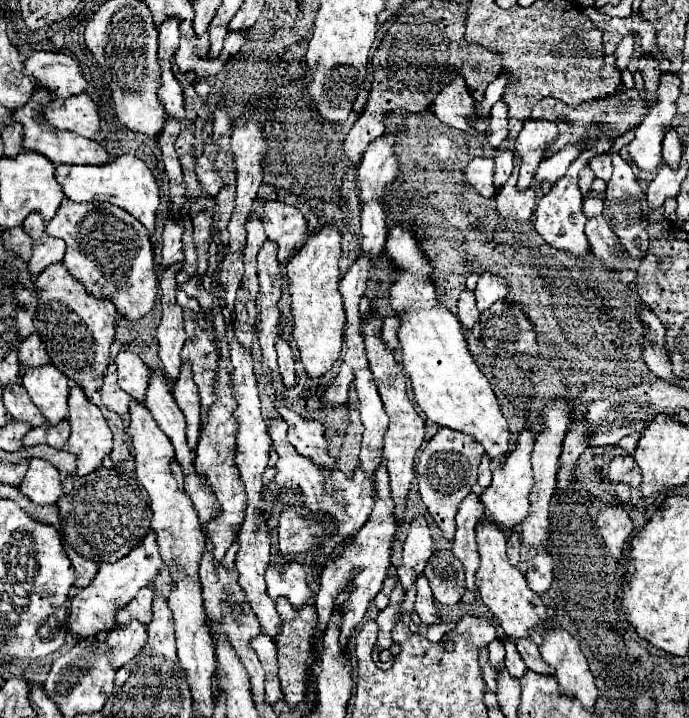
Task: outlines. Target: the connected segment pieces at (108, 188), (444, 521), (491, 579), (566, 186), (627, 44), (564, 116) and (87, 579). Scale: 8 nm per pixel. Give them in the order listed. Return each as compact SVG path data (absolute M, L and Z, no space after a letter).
M119 156L111 160L105 166L57 166L55 180L61 184L65 196L73 202L93 202L103 200L111 202L123 210L127 210L131 216L135 216L149 232L149 238L153 238L155 232L155 214L159 206L159 188L151 174L151 170L135 156Z
M439 428L437 434L427 442L427 446L423 448L423 452L419 456L417 486L419 486L421 500L449 542L455 536L457 508L463 502L463 498L477 484L477 468L479 468L479 460L483 454L485 454L483 446L479 446L479 442L471 440L471 436L449 430L449 428Z
M481 520L475 528L475 536L477 536L477 552L481 558L481 564L479 564L479 570L475 576L477 578L475 584L477 584L481 600L491 610L491 614L499 622L501 632L505 636L509 636L513 640L529 638L529 630L539 630L547 616L547 610L545 610L541 598L527 588L525 576L507 562L505 530L501 530L497 524Z
M601 139L597 141L594 147L586 152L583 152L567 170L567 174L563 178L559 178L555 182L555 186L551 188L549 194L541 196L539 202L537 202L537 208L535 208L535 230L545 238L547 244L551 244L553 248L557 250L565 250L573 256L587 256L589 254L589 242L587 242L587 236L583 232L583 226L587 222L587 216L583 214L581 206L583 206L583 196L579 192L579 186L577 186L577 178L579 178L579 170L589 164L589 160L597 154L602 154L607 152L614 141L612 139Z
M627 36L619 44L619 48L615 50L615 68L619 72L623 72L627 68L627 64L629 64L629 60L633 58L633 46L635 46L635 36Z
M647 56L647 58L643 58L643 80L645 80L645 90L647 90L647 100L641 100L637 88L623 88L621 94L607 96L607 98L595 100L591 104L579 106L579 108L569 108L567 104L555 100L555 98L543 98L539 104L533 106L531 116L533 118L547 118L547 120L551 120L551 122L555 122L559 126L559 136L551 144L551 148L545 152L545 156L549 158L557 150L561 150L565 144L581 142L583 136L589 132L589 128L593 124L597 124L603 130L603 136L601 138L615 138L615 136L625 134L627 130L635 130L639 126L639 122L647 116L647 112L651 110L651 106L655 104L655 92L657 92L657 86L659 86L659 76L661 76L659 62L655 58L649 58Z
M67 542L63 544L65 546L65 552L69 556L69 560L73 562L73 568L77 572L77 580L75 580L75 586L77 588L85 588L87 584L91 584L91 580L95 578L95 572L97 572L97 564L93 560L87 560L83 556L79 556L79 552L75 552Z

